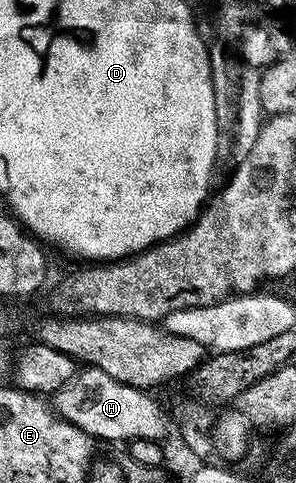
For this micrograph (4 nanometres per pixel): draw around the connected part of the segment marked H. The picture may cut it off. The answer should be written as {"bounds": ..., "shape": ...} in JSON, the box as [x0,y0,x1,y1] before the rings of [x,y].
{"bounds":[54,367,168,443],"shape":[[[84,367],[55,393],[54,408],[61,419],[101,442],[127,443],[134,437],[163,442],[168,433],[168,417],[152,396],[151,392],[110,379],[106,371]]]}

